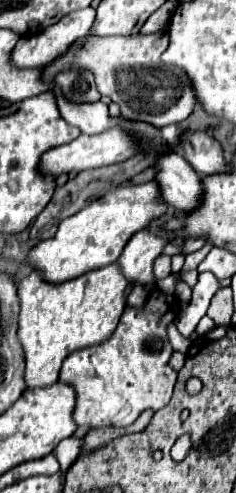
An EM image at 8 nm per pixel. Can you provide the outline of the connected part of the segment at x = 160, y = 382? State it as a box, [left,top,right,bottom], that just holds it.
[59,291,179,427]

